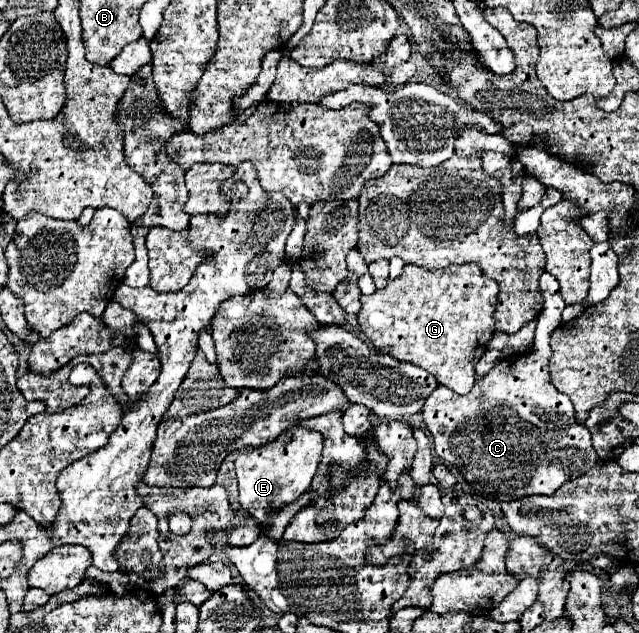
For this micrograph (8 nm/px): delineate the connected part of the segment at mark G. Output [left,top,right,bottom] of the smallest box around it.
[357,264,499,394]

